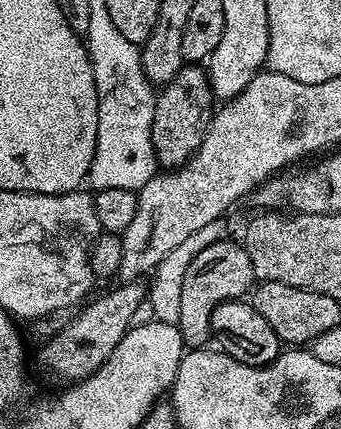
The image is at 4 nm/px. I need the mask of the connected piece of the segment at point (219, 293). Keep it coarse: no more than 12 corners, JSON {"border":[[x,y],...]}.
{"border":[[240,240],[204,248],[184,275],[176,326],[189,349],[210,344],[219,303],[254,288]]}

